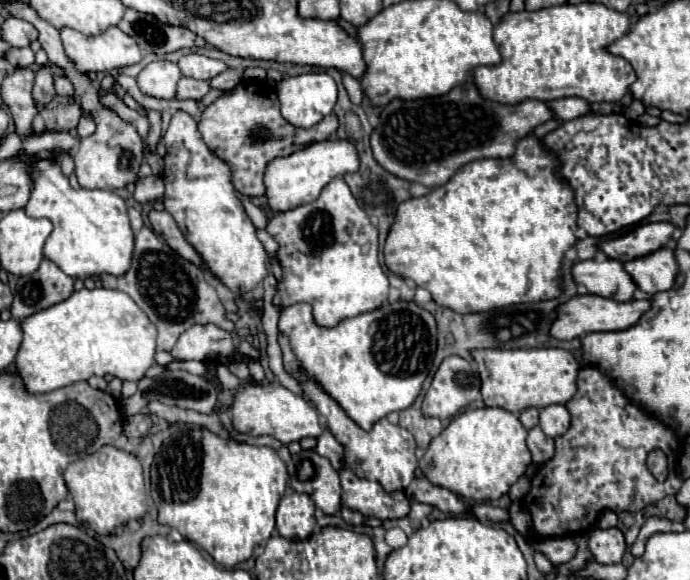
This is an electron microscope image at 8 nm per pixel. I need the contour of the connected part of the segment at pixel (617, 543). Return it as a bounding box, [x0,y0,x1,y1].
[589,528,625,564]

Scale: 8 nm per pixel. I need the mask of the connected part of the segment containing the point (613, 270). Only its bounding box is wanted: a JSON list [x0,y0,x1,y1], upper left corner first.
[571,258,635,302]

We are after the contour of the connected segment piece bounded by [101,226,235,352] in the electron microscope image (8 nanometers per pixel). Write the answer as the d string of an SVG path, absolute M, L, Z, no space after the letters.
M143 226L135 234L133 264L123 276L101 276L103 288L117 288L129 294L135 304L149 316L149 322L157 328L157 350L169 352L177 338L195 324L215 324L225 332L233 332L235 324L225 318L225 308L217 296L217 280L203 266L197 266L181 258L169 244Z

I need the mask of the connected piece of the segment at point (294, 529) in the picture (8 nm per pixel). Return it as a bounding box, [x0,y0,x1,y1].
[277,494,316,540]

